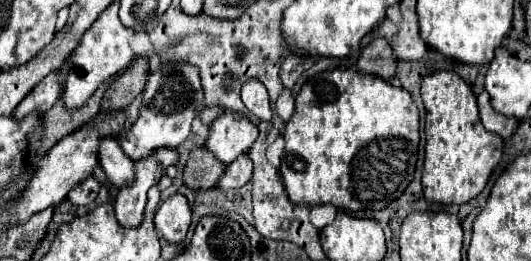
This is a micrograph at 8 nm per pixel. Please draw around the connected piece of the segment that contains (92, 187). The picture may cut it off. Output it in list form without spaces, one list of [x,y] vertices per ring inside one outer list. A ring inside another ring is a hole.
[[[89,176],[87,182],[79,184],[77,188],[73,188],[73,190],[69,192],[69,200],[71,200],[73,204],[77,204],[77,206],[87,206],[87,204],[91,204],[91,202],[97,198],[99,188],[101,188],[101,182],[99,182],[97,178]]]

